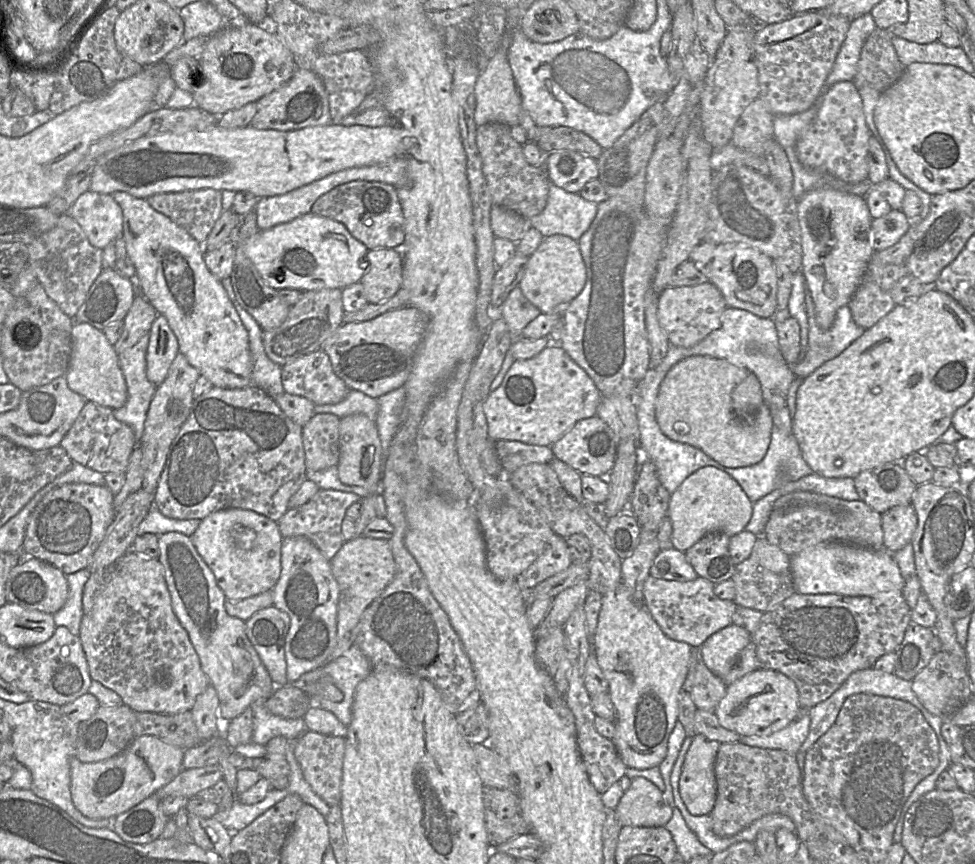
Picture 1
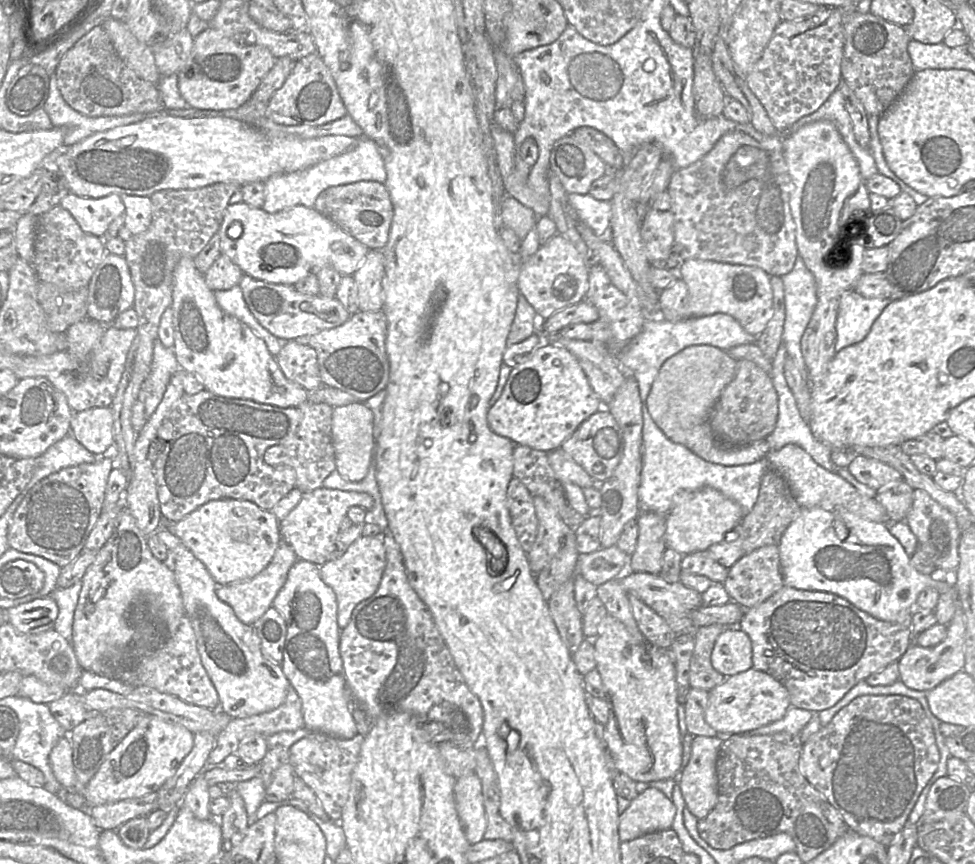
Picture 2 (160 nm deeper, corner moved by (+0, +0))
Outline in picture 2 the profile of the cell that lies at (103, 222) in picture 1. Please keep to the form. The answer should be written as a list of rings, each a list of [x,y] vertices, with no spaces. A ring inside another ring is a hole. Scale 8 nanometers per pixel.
[[[67,194],[59,206],[71,213],[81,229],[91,235],[104,238],[112,221],[125,213],[125,205],[119,194],[101,198],[88,198]]]

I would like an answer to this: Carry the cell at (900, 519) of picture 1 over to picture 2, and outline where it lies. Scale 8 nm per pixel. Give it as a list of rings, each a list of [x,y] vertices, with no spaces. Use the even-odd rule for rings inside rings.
[[[904,480],[877,491],[874,498],[884,507],[888,523],[905,520],[913,502],[913,492]]]

